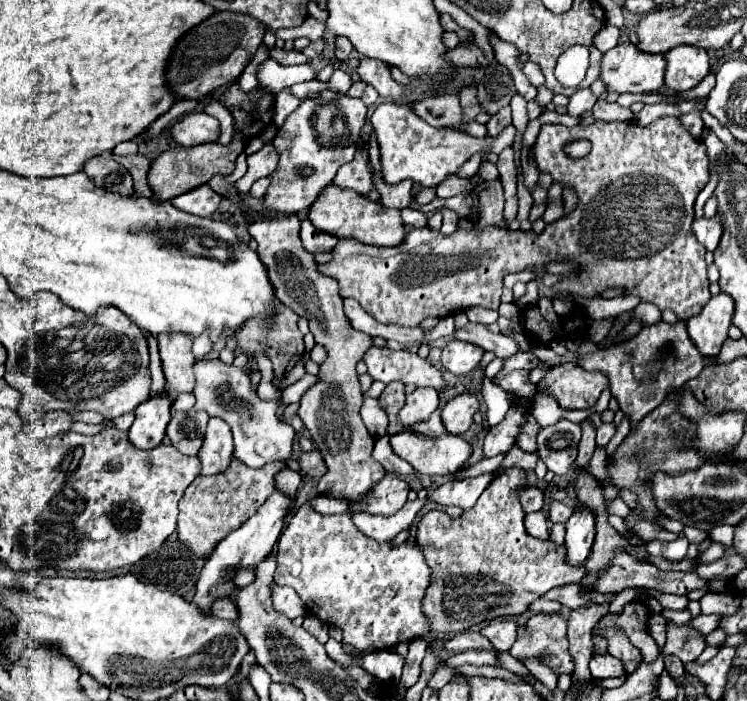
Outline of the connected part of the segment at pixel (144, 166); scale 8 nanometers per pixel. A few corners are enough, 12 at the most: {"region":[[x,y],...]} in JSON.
{"region":[[141,153],[115,159],[133,175],[135,195],[153,197],[149,159]]}

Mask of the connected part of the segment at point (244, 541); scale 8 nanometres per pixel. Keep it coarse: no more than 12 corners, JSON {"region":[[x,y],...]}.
{"region":[[275,489],[221,539],[197,581],[197,603],[229,597],[235,567],[251,569],[281,535],[291,497]]}

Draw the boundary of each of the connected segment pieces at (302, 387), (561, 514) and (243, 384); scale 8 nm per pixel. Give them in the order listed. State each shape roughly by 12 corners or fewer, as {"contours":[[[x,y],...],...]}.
{"contours":[[[315,375],[303,379],[286,388],[283,404],[299,403],[305,391],[317,383]],[[549,503],[549,519],[565,523],[573,509],[559,503]],[[195,363],[195,409],[223,419],[247,467],[287,463],[295,431],[249,375]]]}

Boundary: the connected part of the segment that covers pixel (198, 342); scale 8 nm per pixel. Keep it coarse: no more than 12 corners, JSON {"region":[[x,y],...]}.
{"region":[[209,333],[193,341],[193,355],[201,359],[213,349]]}

